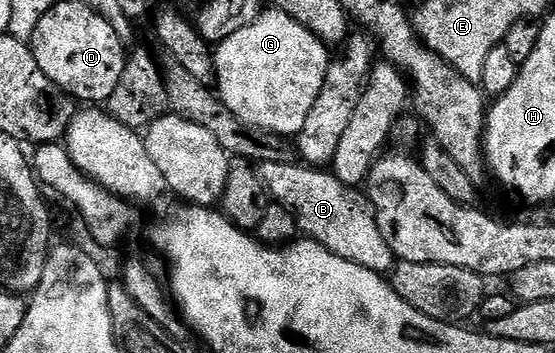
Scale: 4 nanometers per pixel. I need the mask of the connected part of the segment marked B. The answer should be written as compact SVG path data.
M264 163L259 176L269 195L294 216L299 231L320 242L346 261L356 262L378 275L393 271L396 257L383 240L370 197L361 189L344 185L331 171L299 163Z

